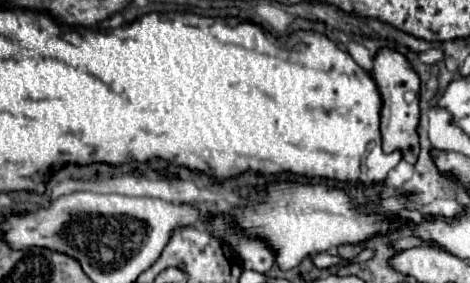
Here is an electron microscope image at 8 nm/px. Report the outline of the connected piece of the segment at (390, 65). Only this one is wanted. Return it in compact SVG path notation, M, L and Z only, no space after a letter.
M380 48L374 56L374 72L372 72L378 90L382 94L382 116L380 116L380 132L382 132L382 148L384 152L394 152L400 150L404 160L414 164L420 152L420 144L418 144L418 124L420 124L420 102L412 102L408 104L404 100L404 94L408 90L412 92L420 92L420 76L414 72L414 68L410 66L408 58L392 48Z

